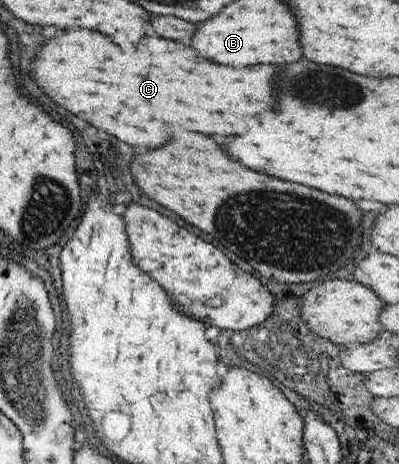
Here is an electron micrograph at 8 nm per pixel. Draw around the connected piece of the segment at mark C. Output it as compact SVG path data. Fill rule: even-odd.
M72 31L48 41L38 55L32 59L32 75L36 85L56 101L66 111L84 119L86 123L102 129L104 133L114 135L118 141L138 147L158 147L164 145L170 137L170 125L184 127L198 133L216 133L216 135L238 135L246 133L250 119L256 115L266 115L274 107L276 95L272 89L272 77L280 71L276 65L252 65L244 69L232 69L226 65L216 65L198 57L194 49L160 37L146 37L138 41L134 49L122 49L102 37L102 33L92 31ZM228 121L228 127L220 123Z

